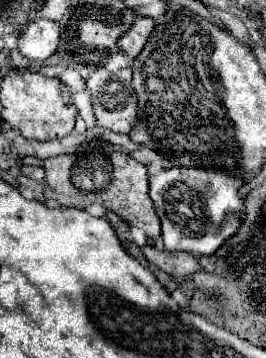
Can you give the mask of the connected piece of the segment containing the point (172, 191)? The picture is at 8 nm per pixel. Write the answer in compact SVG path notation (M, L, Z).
M165 169L157 175L149 177L151 199L155 203L157 215L161 219L161 237L167 251L187 251L193 255L209 255L223 245L231 233L239 227L239 213L243 211L243 199L239 197L239 189L243 185L241 177L231 177L223 171L205 171L205 169Z

